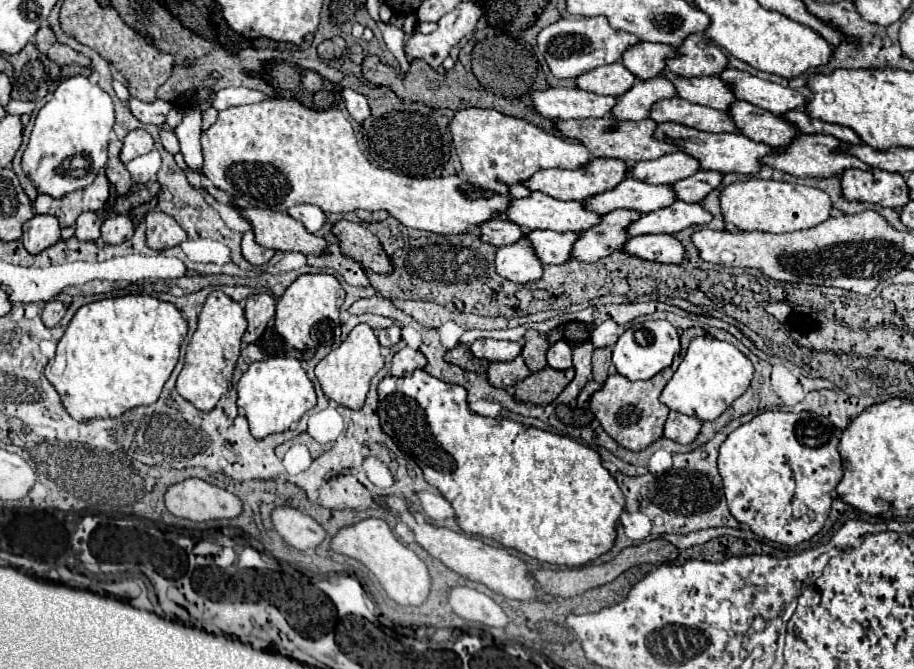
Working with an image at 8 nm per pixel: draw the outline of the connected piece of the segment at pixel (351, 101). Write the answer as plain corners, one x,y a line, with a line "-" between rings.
346,87
342,88
342,98
346,102
346,110
350,112
350,116
356,120
356,122
362,122
366,116
370,116
370,108
368,108
368,102
366,98

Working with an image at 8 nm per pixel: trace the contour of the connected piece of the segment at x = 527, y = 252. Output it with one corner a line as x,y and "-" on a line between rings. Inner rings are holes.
526,240
502,246
496,250
496,272
516,284
526,284
542,276
542,262
534,256
534,250

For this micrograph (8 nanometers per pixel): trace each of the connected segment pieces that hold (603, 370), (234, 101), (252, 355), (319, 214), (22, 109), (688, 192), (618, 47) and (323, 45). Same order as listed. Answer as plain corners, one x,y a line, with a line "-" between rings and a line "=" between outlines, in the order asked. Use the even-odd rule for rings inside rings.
596,348
592,354
592,378
598,384
604,384
610,372
610,348
=
226,88
226,90
218,90
212,106
216,110
224,110
226,106
238,106
238,104
254,104
254,102
262,102
266,96
258,90
250,90
250,88
-
228,102
228,104
226,104
=
248,344
246,348
242,348
242,358
236,366
236,372
234,372
234,382
238,382
238,378
244,374
244,370
248,368
250,362
256,362
256,360
262,360
264,354
260,352
260,348
256,344
=
298,204
298,206
292,206
288,208
288,214
296,220
300,220
304,224
304,228
308,232
318,232
322,228
322,224
326,222
326,216
320,208
314,208
312,204
=
11,99
8,102
8,106
6,106
6,112
8,114
16,114
16,116
20,116
20,114
30,114
34,110
34,102
16,102
16,100
=
698,170
696,174
692,174
692,176
684,178
684,180
674,182
672,184
672,190
674,190
676,198
682,200
682,202
700,202
720,182
722,182
722,174
720,172
=
596,16
596,18
576,18
576,20
560,18
558,22
542,28
540,34
536,36
536,42
538,42
538,50
548,62
550,72
556,78
576,78
582,72
618,62
622,52
630,44
636,44
638,38
634,34
610,28
604,16
=
334,36
334,38
322,40
322,42
318,44
318,56
320,56
320,58
326,58
326,60
340,58
340,56
342,56
342,52
344,52
344,48
346,48
344,38

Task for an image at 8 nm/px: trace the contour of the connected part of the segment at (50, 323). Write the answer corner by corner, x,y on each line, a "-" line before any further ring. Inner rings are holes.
52,300
44,306
42,310
42,322
48,326
48,328
54,328
58,326
58,322
64,318
64,312
66,312
66,306
58,300

